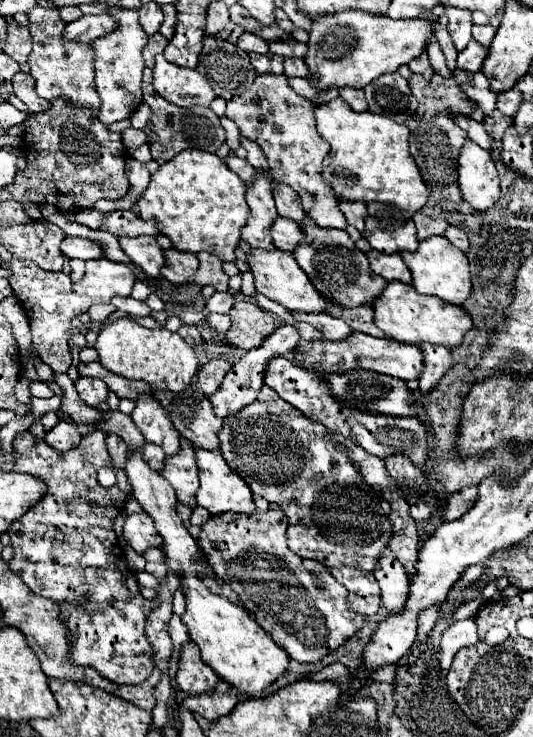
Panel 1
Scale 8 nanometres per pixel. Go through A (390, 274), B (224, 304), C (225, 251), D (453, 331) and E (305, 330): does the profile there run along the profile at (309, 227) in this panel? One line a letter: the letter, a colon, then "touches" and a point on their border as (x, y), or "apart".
A: touches (372, 270)
B: apart
C: apart
D: touches (379, 293)
E: apart

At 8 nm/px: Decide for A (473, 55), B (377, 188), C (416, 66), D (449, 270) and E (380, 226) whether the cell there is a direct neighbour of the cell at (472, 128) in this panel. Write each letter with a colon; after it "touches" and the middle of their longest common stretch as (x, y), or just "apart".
A: apart
B: apart
C: apart
D: apart
E: apart

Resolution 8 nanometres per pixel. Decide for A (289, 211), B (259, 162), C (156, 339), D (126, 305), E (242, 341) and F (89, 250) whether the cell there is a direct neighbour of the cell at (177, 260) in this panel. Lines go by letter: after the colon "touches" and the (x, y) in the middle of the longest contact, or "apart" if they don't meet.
A: apart
B: apart
C: apart
D: apart
E: apart
F: apart

